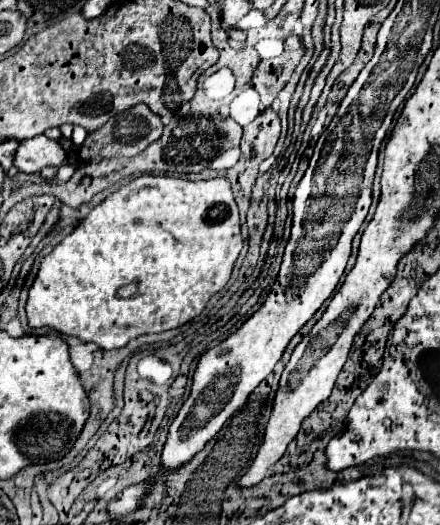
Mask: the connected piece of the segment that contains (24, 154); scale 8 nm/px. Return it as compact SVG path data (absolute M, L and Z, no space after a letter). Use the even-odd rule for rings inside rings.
M45 135L21 141L21 149L15 155L15 167L23 173L35 175L45 167L61 167L67 165L67 153L57 141L47 139Z

